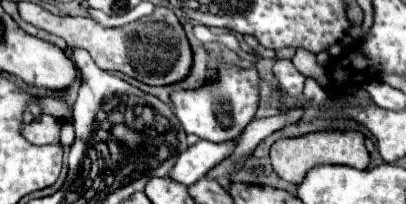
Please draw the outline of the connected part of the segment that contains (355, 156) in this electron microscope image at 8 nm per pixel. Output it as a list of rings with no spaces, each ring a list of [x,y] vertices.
[[[326,131],[326,133],[310,133],[296,139],[280,139],[270,149],[272,169],[278,177],[292,185],[300,185],[304,175],[318,165],[348,165],[354,169],[366,169],[370,163],[370,155],[364,147],[364,137],[358,131]]]

